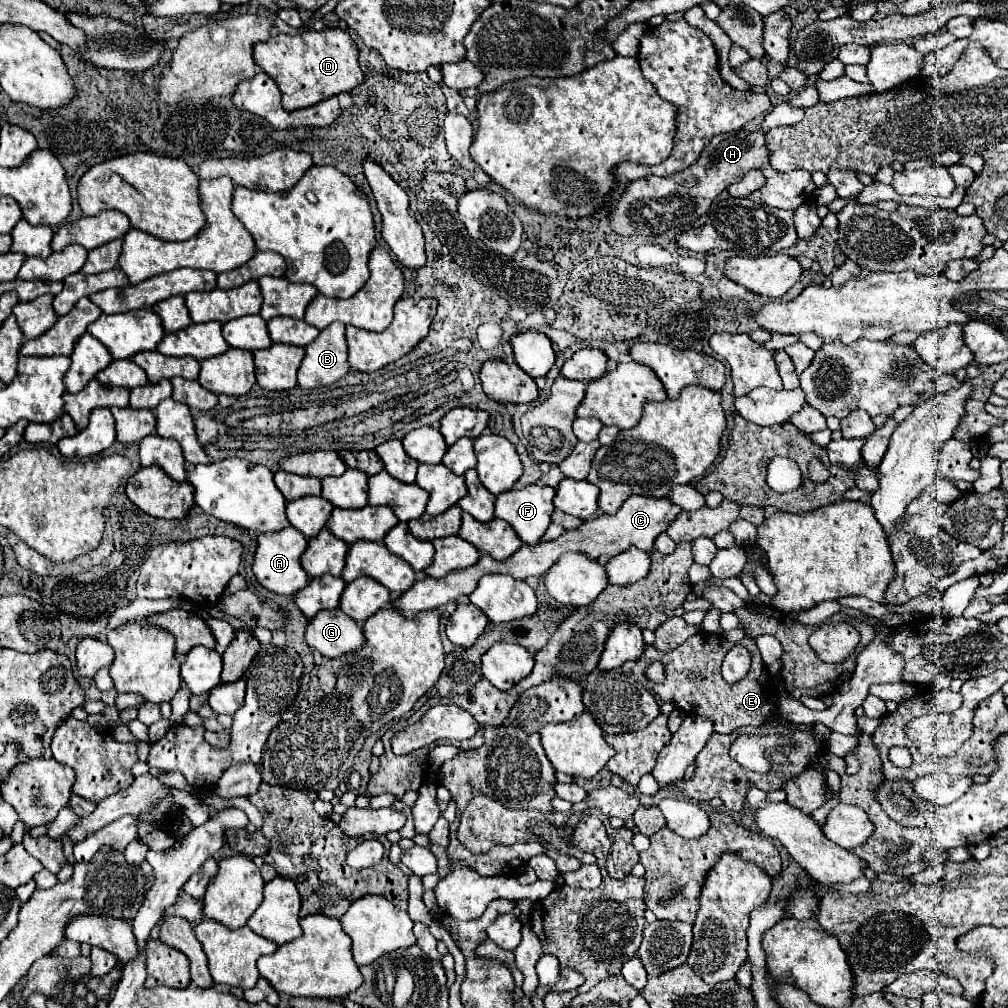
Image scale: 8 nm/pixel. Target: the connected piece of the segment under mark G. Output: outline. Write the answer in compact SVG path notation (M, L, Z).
M340 608L318 612L306 626L306 642L326 658L340 658L366 646L364 630Z

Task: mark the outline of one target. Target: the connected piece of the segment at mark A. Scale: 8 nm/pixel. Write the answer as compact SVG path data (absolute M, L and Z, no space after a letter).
M288 526L280 532L260 534L256 556L254 556L254 566L252 566L258 582L266 590L276 592L276 594L296 594L296 592L300 592L308 584L308 574L300 566L300 556L306 550L306 546L308 546L306 536L292 526Z

